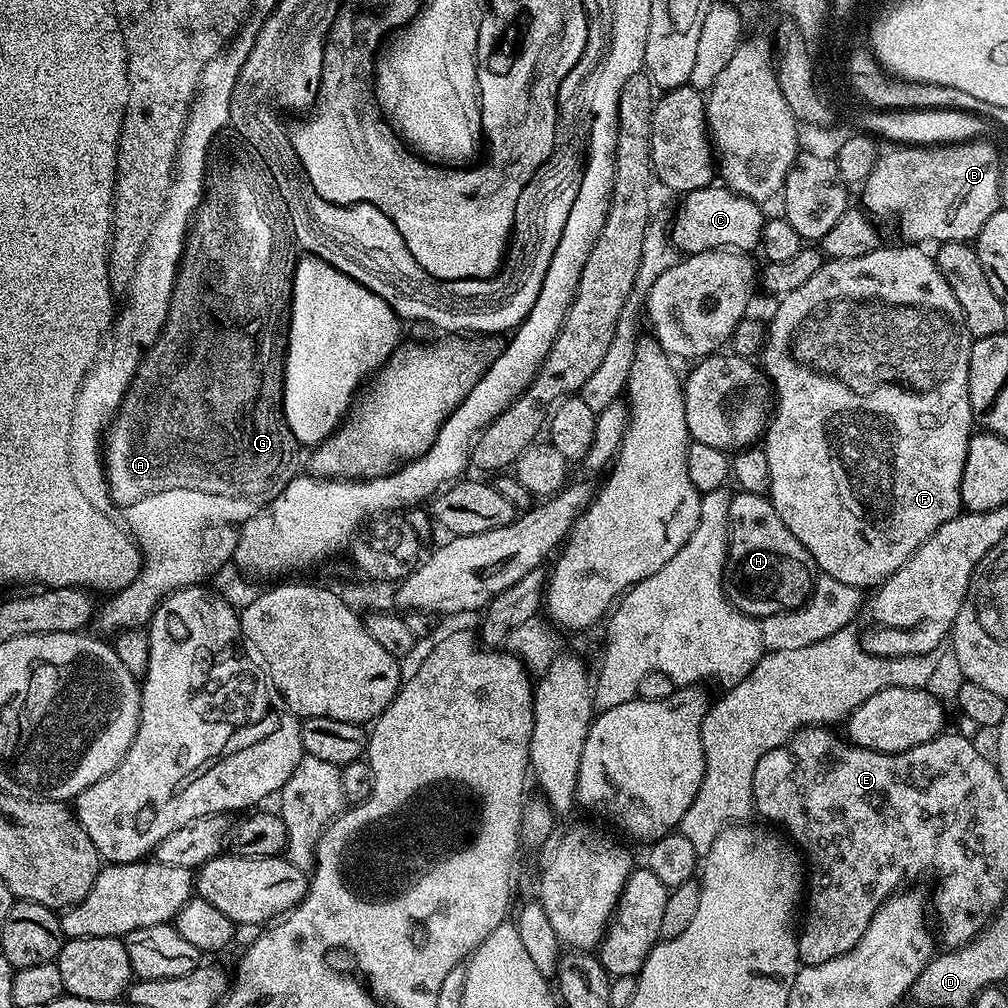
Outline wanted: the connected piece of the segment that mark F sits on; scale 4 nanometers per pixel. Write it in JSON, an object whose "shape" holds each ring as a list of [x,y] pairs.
{"shape":[[[877,246],[849,260],[829,259],[821,263],[810,282],[798,286],[798,290],[786,294],[777,303],[780,305],[768,328],[766,324],[766,339],[762,344],[762,368],[774,389],[774,411],[762,437],[766,462],[770,466],[768,490],[774,510],[790,534],[794,534],[794,538],[798,538],[798,542],[802,542],[802,546],[811,554],[813,565],[821,573],[861,590],[871,589],[894,574],[916,553],[918,546],[922,546],[922,542],[926,542],[926,538],[938,530],[938,526],[961,515],[962,474],[966,466],[968,443],[974,435],[968,389],[973,337],[964,325],[960,303],[931,251],[923,252],[925,249],[920,246],[900,247],[904,248]]]}

